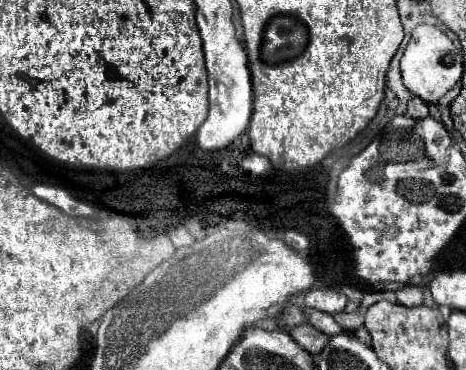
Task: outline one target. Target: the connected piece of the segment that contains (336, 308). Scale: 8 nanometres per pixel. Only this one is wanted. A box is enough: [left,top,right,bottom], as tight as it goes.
[304,288,348,314]

